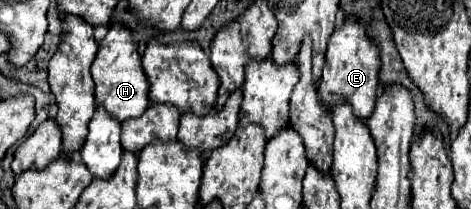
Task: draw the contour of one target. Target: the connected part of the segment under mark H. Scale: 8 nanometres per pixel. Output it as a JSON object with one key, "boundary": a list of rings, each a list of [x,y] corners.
{"boundary":[[[114,23],[106,37],[100,41],[96,59],[92,63],[92,77],[96,83],[96,103],[104,105],[108,113],[116,115],[120,121],[138,117],[146,111],[148,103],[148,77],[144,75],[142,57],[134,41],[134,31],[122,23]]]}

